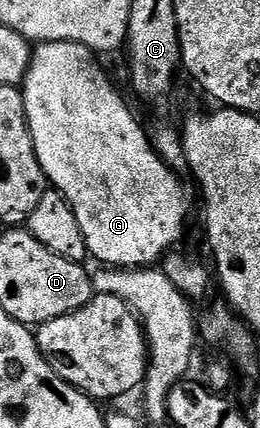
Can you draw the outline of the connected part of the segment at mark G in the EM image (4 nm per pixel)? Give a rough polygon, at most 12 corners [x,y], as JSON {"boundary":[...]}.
{"boundary":[[39,42],[20,87],[87,255],[150,268],[186,190],[95,51]]}

